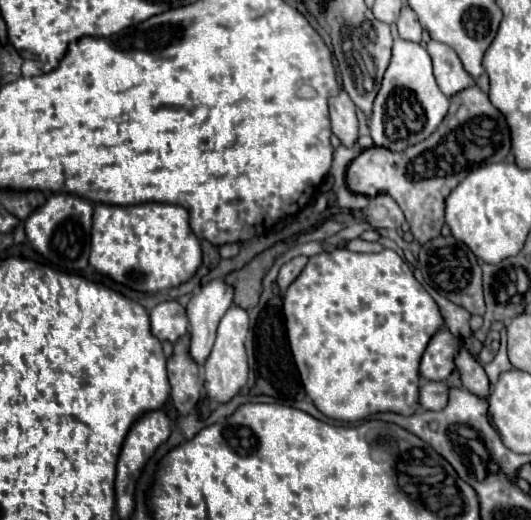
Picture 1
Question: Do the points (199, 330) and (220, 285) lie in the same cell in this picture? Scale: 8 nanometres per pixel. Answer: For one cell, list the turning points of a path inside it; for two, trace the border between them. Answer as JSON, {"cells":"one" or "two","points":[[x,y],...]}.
{"cells":"one","points":[[199,314]]}

